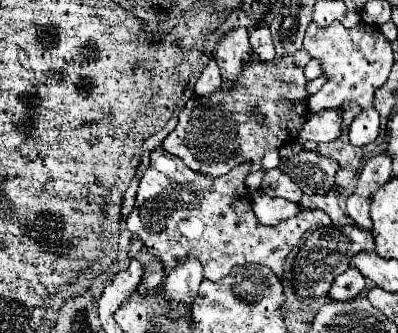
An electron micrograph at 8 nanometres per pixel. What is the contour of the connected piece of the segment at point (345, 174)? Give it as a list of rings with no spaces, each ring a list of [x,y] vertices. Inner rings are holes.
[[[344,110],[342,112],[342,134],[330,142],[330,144],[318,144],[318,152],[322,156],[328,156],[340,164],[340,172],[336,172],[336,186],[346,188],[354,178],[358,178],[362,162],[364,162],[364,150],[356,148],[348,142],[348,124],[354,120],[358,110]]]

